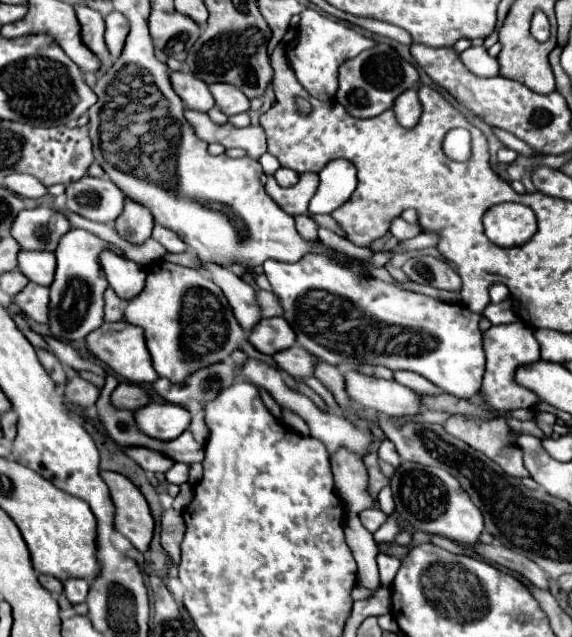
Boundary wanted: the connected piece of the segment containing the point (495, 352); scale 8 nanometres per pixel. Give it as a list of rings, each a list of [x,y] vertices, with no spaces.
[[[509,323],[509,325],[493,325],[489,331],[483,333],[483,347],[485,347],[485,357],[487,357],[487,369],[483,375],[483,387],[481,393],[485,401],[497,409],[497,411],[513,411],[513,409],[531,409],[539,397],[535,393],[521,389],[515,381],[515,369],[527,363],[533,363],[539,359],[539,343],[535,341],[533,329],[527,327],[525,323]]]

